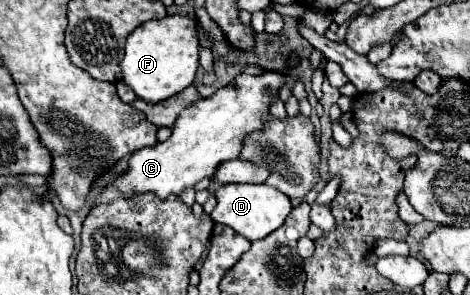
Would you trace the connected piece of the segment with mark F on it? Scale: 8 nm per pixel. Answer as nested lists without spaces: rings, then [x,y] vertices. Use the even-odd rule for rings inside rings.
[[[166,16],[138,26],[126,40],[126,56],[120,62],[122,82],[144,102],[158,104],[182,92],[194,82],[198,68],[198,30],[188,16]]]

